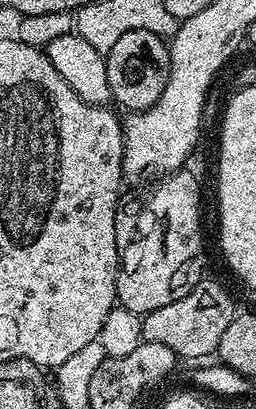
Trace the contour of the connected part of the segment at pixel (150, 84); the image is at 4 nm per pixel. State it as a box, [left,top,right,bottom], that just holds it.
[104,29,172,112]

